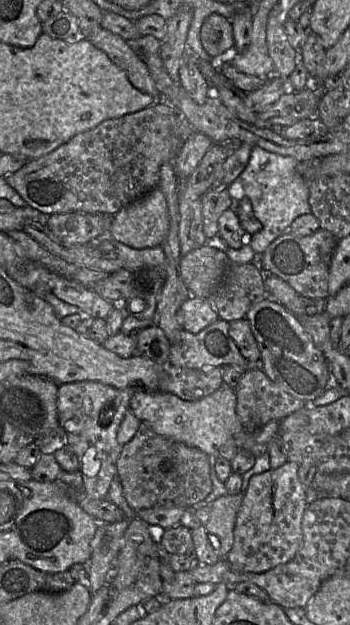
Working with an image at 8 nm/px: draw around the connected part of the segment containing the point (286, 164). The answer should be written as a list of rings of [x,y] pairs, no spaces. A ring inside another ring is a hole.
[[[258,146],[251,150],[249,161],[238,179],[228,187],[243,193],[251,202],[254,216],[262,223],[262,229],[249,235],[248,244],[257,255],[261,255],[279,236],[285,234],[291,223],[299,216],[311,213],[308,202],[309,182],[296,173],[298,161]]]

